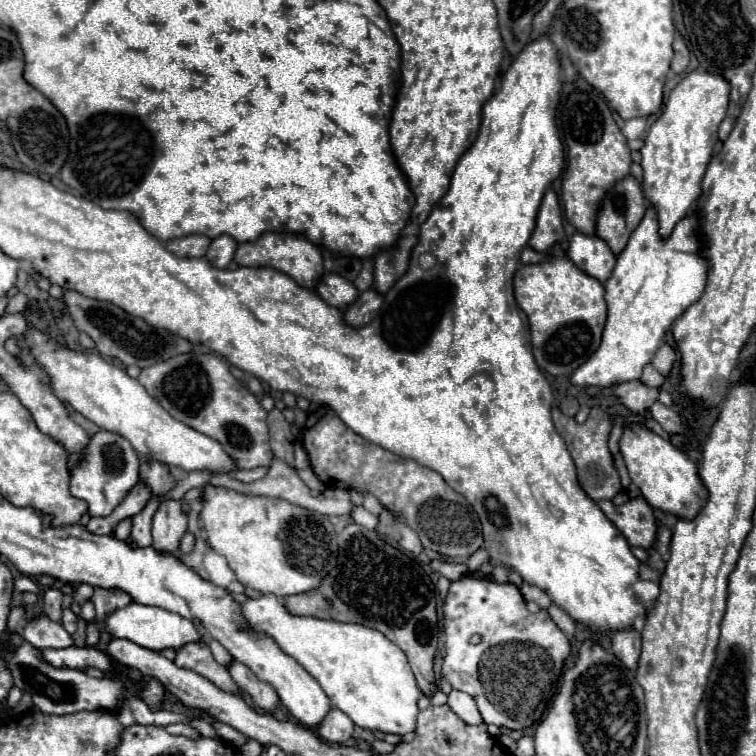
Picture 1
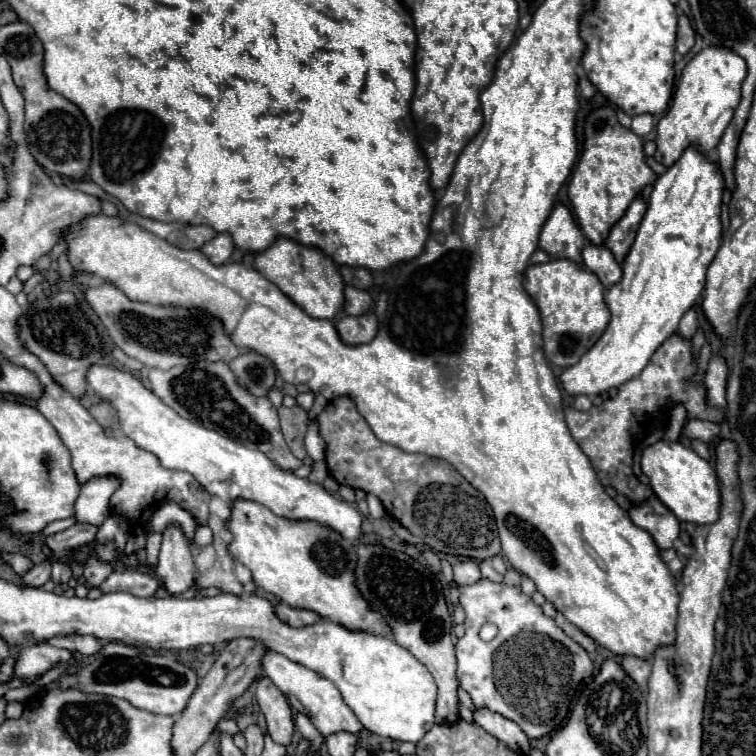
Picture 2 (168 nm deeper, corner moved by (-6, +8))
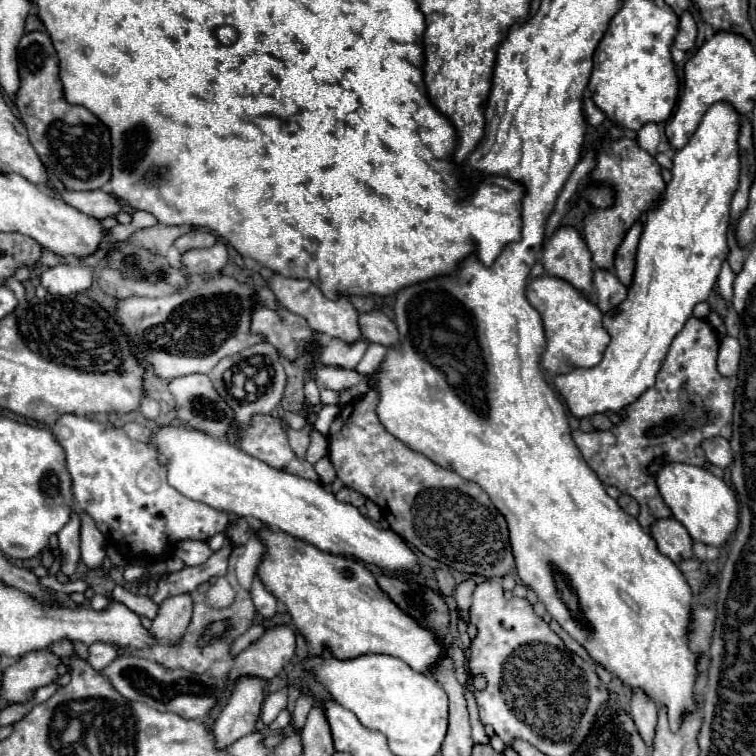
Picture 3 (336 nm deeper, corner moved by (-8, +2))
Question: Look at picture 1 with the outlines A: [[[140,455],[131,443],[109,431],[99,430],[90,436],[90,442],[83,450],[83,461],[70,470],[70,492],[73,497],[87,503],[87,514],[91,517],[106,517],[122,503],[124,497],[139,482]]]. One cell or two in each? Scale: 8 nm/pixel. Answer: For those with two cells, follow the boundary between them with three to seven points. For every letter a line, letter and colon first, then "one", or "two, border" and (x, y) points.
A: one

